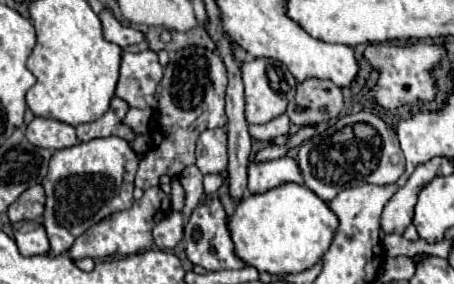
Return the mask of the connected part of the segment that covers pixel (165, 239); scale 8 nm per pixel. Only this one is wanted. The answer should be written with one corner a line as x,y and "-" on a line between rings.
173,211
153,229
153,239
159,249
173,249
183,237
183,217

